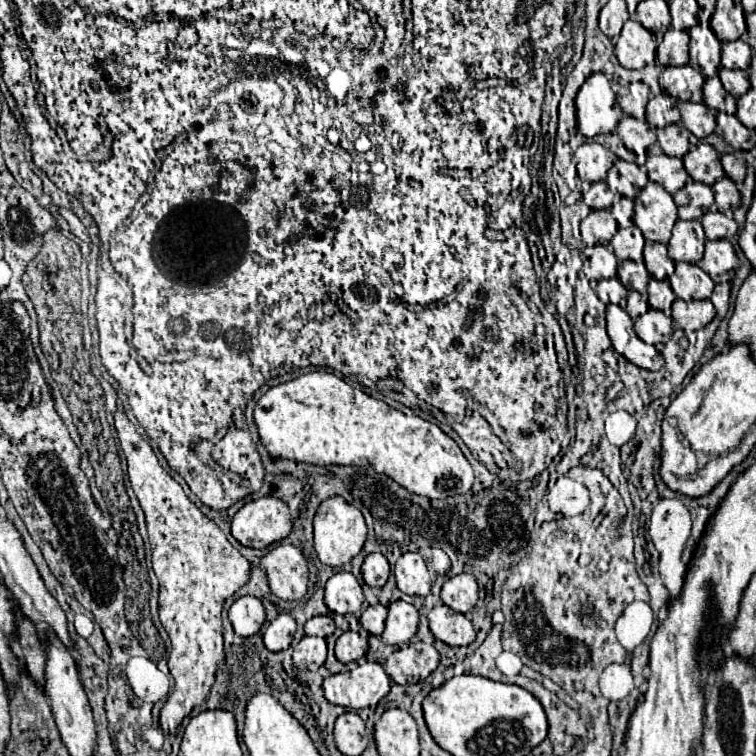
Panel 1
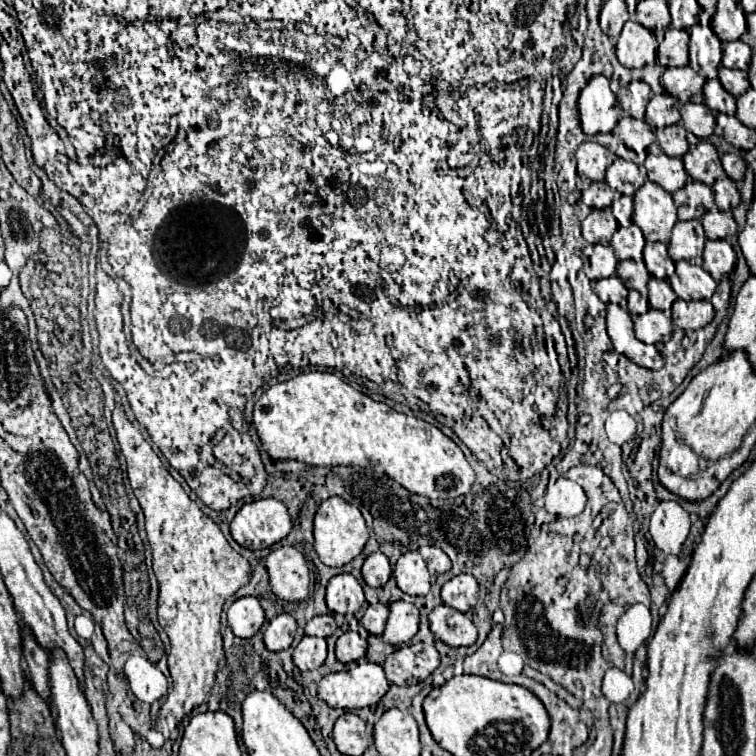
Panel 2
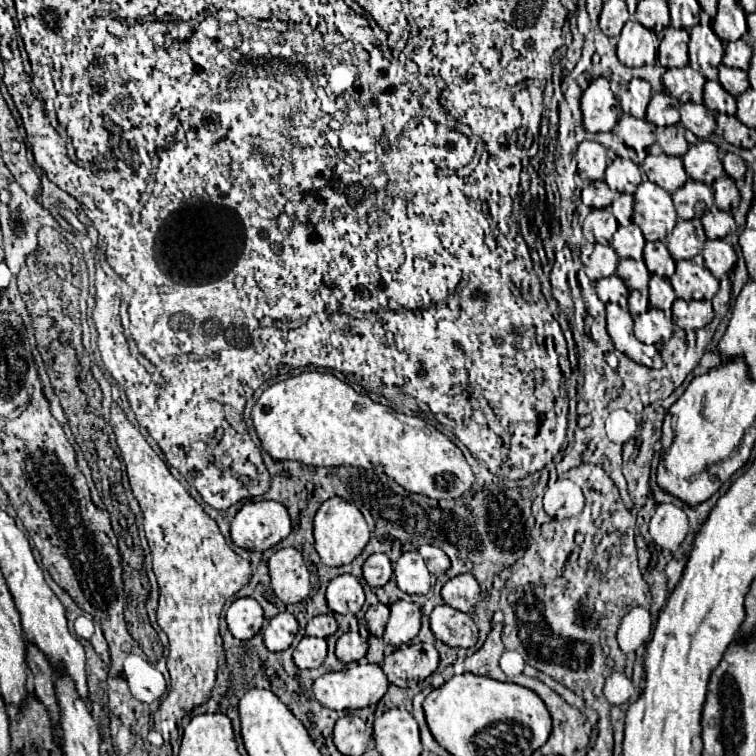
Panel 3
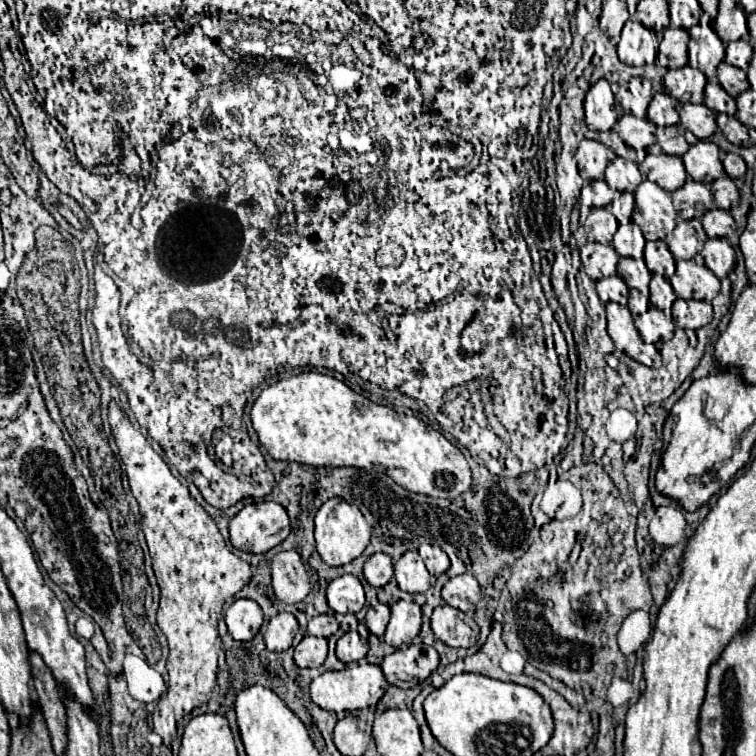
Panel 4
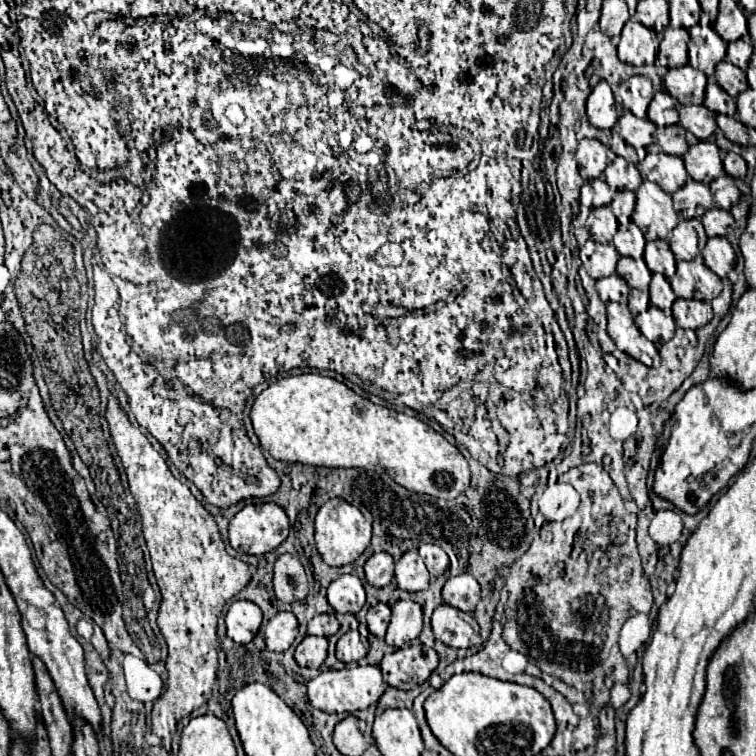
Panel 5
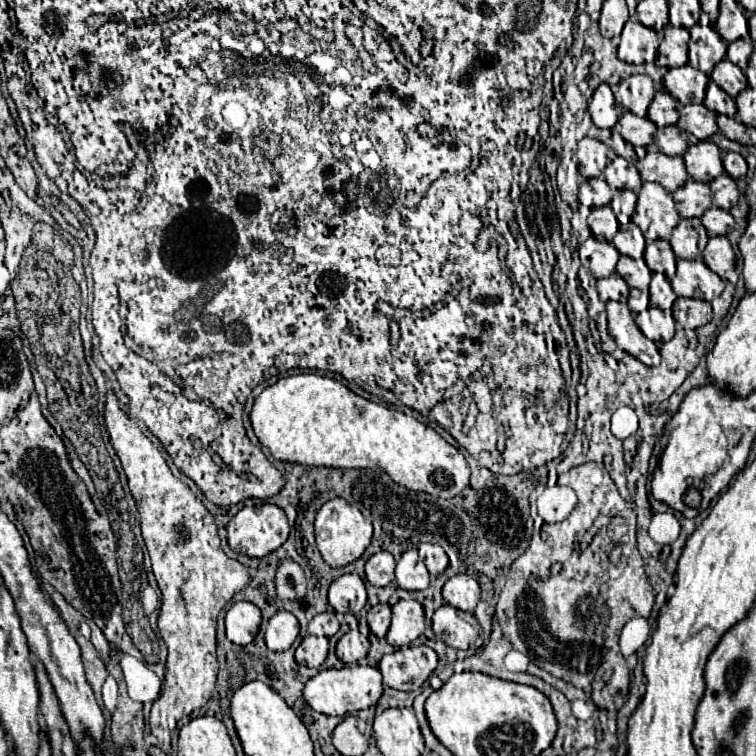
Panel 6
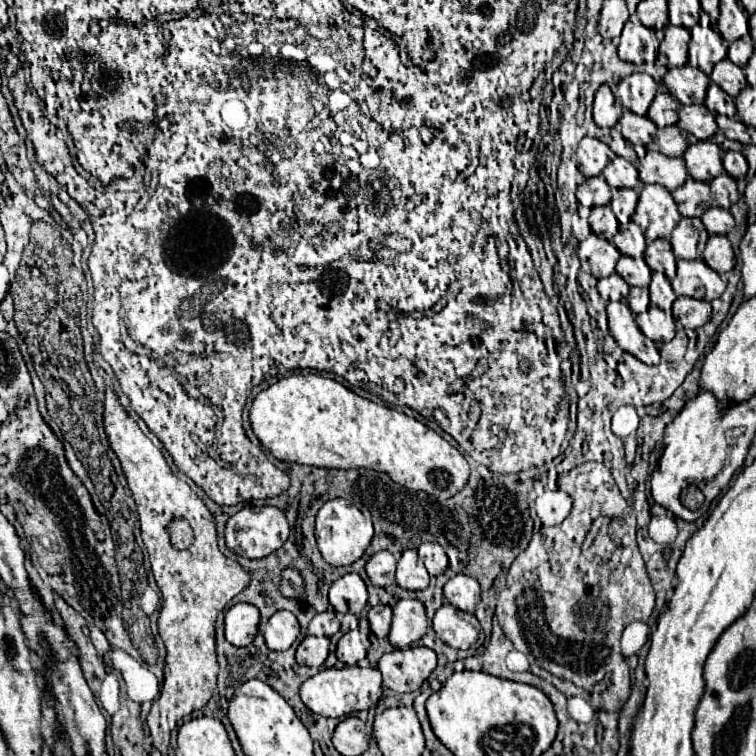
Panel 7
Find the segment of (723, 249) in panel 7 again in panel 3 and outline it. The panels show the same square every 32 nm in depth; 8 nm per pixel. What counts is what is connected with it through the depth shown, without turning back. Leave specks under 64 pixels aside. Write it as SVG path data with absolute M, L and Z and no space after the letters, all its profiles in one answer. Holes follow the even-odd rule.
M706 240L702 256L704 266L712 272L716 280L728 276L736 264L736 252L726 240Z

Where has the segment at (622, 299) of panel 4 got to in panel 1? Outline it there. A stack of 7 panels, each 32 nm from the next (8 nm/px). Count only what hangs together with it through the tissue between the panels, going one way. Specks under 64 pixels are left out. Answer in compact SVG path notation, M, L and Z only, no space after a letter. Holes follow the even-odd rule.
M610 278L596 284L596 294L604 304L618 304L620 308L626 308L626 294L628 290L622 286L618 278Z

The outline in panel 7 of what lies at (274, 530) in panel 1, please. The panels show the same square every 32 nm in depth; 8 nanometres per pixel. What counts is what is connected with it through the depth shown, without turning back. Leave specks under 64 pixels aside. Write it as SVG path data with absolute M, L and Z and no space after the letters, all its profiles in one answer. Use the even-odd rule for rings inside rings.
M244 506L226 524L226 546L244 558L266 558L288 540L288 520L276 506Z

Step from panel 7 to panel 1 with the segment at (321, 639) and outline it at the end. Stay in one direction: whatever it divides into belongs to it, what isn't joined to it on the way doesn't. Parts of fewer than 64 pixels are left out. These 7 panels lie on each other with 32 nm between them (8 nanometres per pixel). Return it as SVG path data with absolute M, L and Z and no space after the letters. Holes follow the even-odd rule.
M304 636L294 648L294 666L300 670L318 670L326 660L326 640L318 636Z

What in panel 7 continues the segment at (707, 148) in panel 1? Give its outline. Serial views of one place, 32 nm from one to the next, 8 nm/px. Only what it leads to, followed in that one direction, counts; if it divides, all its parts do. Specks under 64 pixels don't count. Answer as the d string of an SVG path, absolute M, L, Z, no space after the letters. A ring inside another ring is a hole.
M708 140L690 146L684 154L684 160L686 160L688 174L700 182L710 182L724 172L720 148Z

